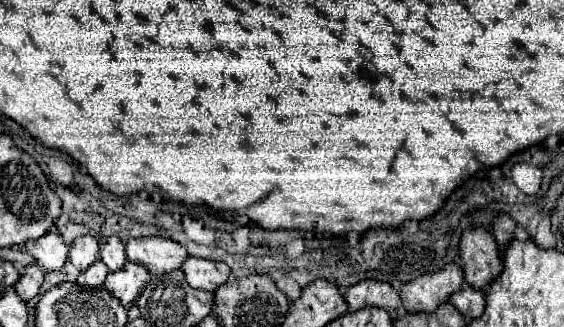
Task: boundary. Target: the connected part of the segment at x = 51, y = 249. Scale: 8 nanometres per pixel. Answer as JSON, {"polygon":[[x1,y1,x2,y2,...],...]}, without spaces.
{"polygon":[[54,227,38,241,26,241,26,251,42,263,46,271,60,271,68,259,68,245]]}

